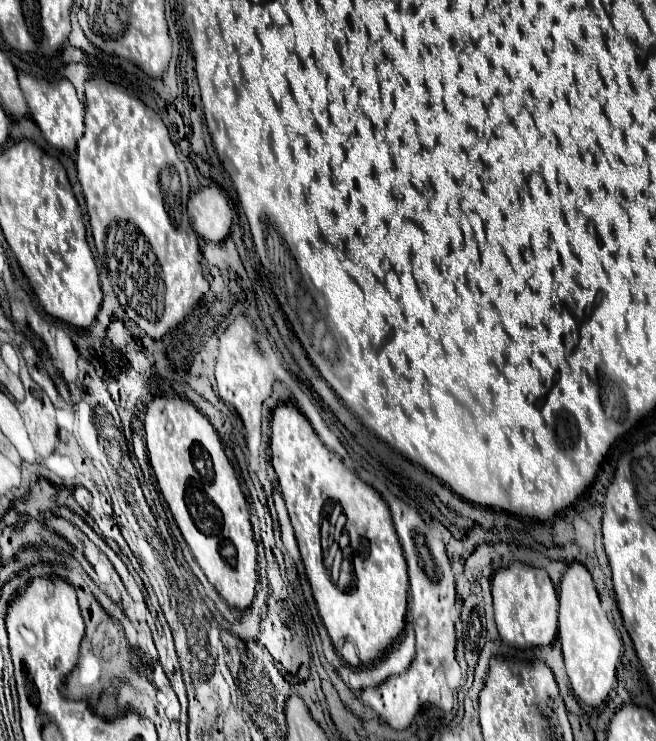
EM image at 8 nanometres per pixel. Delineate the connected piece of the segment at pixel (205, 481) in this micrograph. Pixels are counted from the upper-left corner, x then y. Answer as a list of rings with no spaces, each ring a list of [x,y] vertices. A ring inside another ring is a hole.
[[[178,396],[154,398],[148,406],[144,428],[148,458],[158,488],[196,562],[230,606],[250,606],[258,582],[256,542],[248,502],[224,454],[218,432],[192,402]]]

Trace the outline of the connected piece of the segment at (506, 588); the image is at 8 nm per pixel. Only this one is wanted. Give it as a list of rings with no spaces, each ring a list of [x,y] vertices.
[[[512,562],[492,576],[494,616],[502,640],[516,648],[548,646],[558,634],[558,594],[544,568]]]

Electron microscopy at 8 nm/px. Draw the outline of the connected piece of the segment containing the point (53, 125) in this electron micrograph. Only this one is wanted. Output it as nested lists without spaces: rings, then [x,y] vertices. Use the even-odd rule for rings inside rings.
[[[20,72],[18,80],[20,80],[20,88],[26,96],[30,116],[40,126],[46,142],[66,154],[74,152],[78,138],[84,134],[84,104],[78,100],[72,82],[66,78],[50,82],[50,80],[36,78],[34,74],[26,74],[26,72]]]

